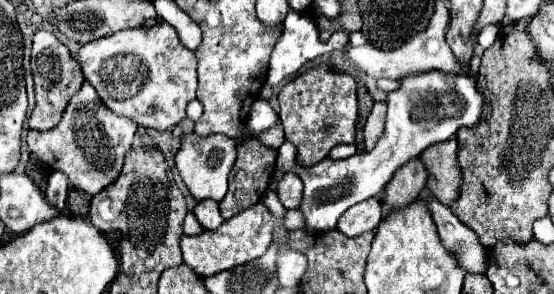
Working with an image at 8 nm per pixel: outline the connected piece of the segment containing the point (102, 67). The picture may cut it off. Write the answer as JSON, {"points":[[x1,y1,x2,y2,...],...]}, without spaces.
{"points":[[168,22,154,24,150,30,124,30,94,42,88,42,78,52,78,62,84,78,96,88,102,102,120,116,134,120,138,126,168,130,186,116,186,104,196,98,196,56,182,46,178,32]]}

